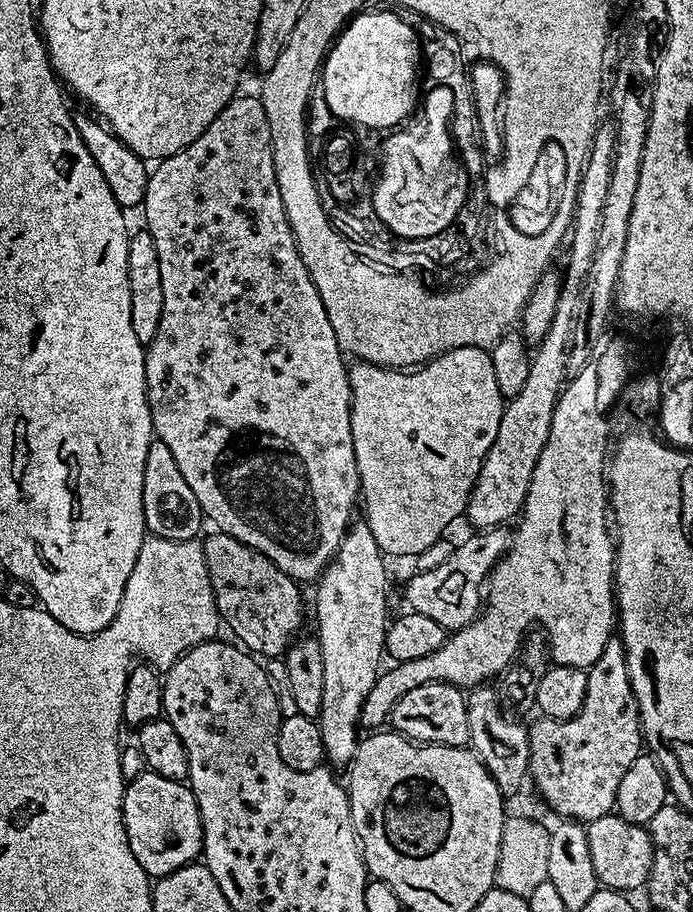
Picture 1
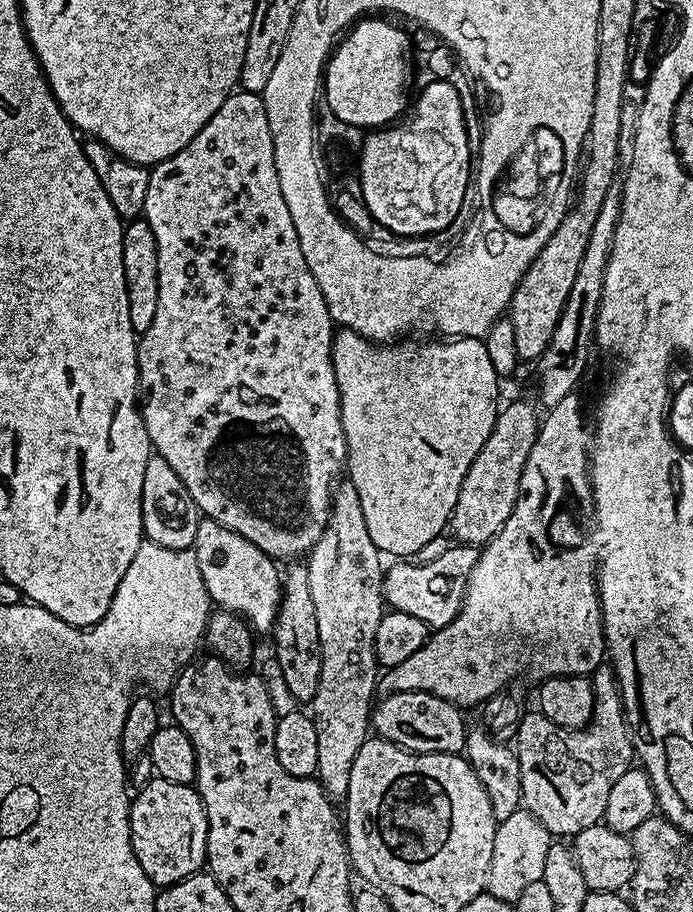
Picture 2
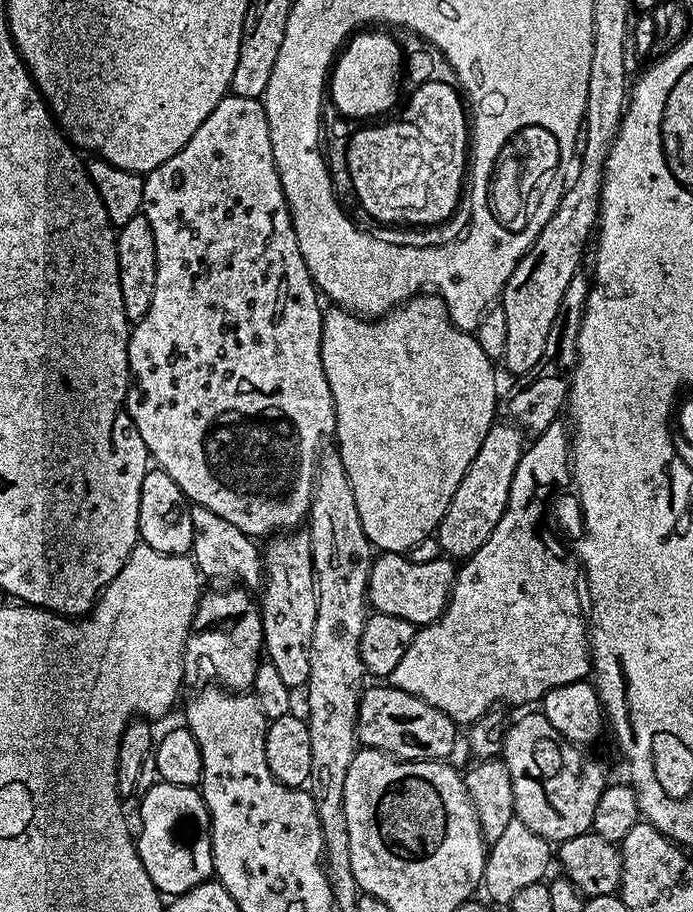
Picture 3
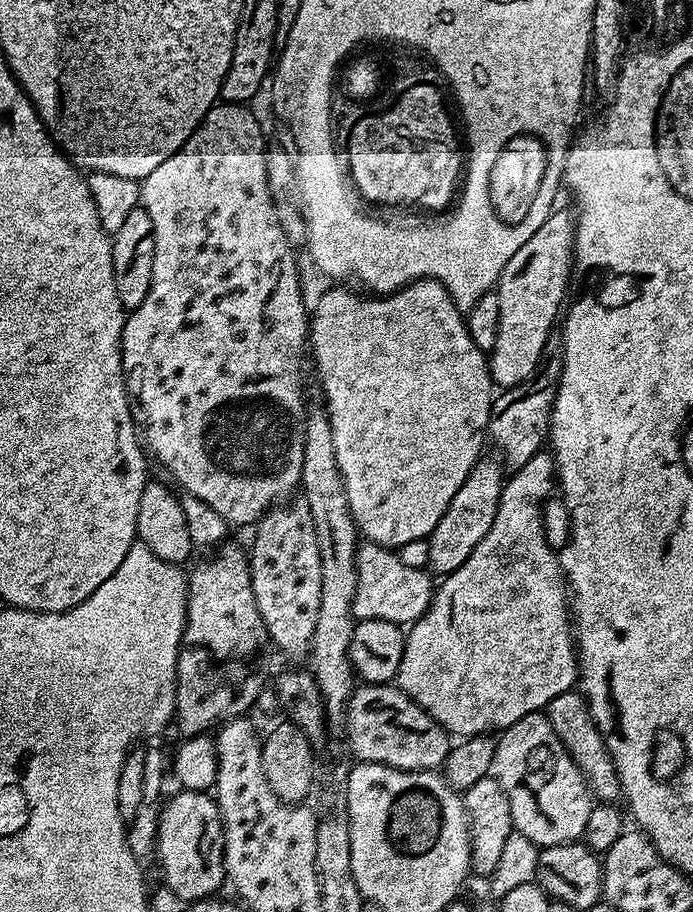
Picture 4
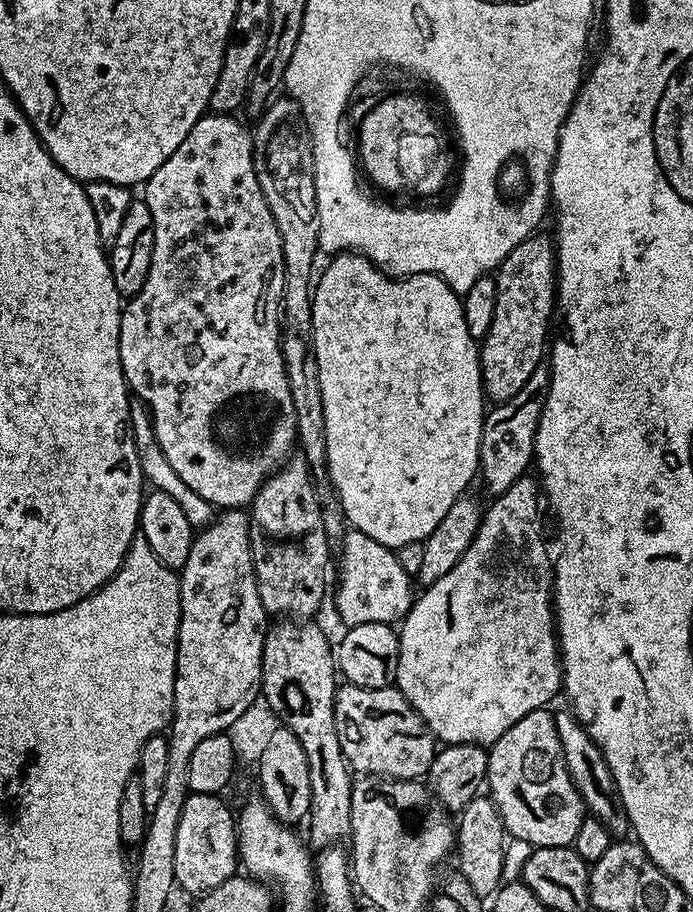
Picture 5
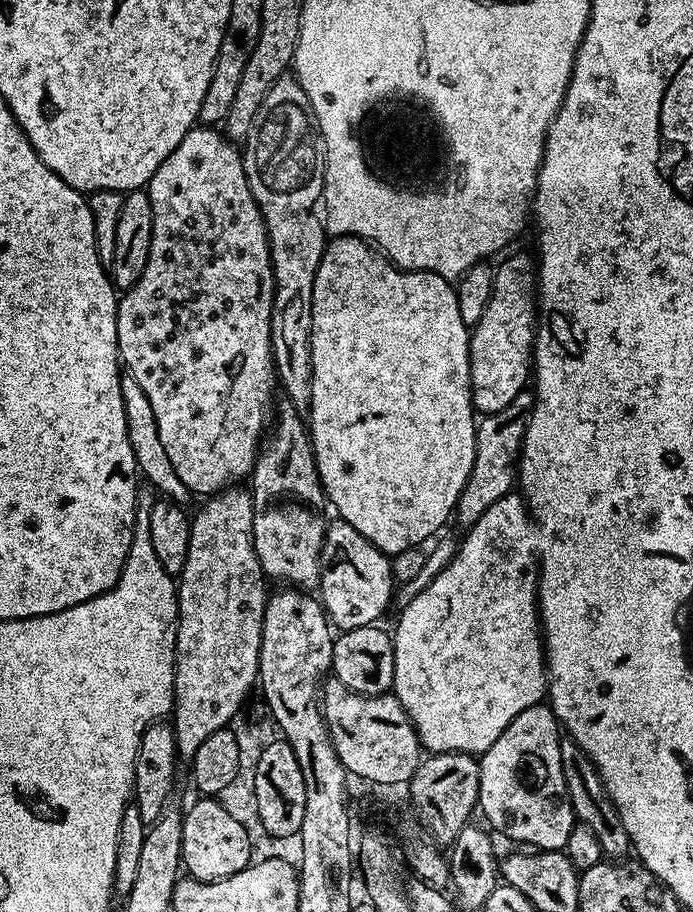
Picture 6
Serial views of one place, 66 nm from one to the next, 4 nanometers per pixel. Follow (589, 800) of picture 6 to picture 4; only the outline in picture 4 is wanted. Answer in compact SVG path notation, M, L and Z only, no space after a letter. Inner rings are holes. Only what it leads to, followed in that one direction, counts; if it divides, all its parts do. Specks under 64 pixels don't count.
M573 690L566 694L560 694L552 699L546 709L548 724L554 730L554 734L558 734L558 738L562 742L564 750L570 754L573 762L580 767L580 773L584 775L588 781L588 787L595 799L600 802L616 802L621 799L620 779L616 773L616 763L610 754L610 750L604 741L604 735L598 730L598 726L594 722L594 718L590 714L590 706L583 696L583 693Z

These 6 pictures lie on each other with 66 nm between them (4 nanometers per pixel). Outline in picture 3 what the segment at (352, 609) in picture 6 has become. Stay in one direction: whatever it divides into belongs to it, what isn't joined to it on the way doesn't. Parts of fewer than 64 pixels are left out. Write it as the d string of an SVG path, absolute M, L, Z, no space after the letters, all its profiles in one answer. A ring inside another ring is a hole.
M386 552L377 555L368 579L368 603L375 611L394 618L406 618L406 622L417 626L433 624L448 605L457 571L457 565L448 558L413 564L404 554Z

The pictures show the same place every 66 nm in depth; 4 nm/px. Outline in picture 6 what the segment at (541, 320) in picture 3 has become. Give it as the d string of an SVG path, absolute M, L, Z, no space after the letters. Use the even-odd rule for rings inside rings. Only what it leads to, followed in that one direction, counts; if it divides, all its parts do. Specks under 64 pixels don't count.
M526 253L517 256L505 255L501 264L495 265L496 277L490 302L482 318L470 329L468 353L470 354L470 382L472 383L472 407L477 413L487 414L506 410L514 398L529 383L530 369L534 364L534 345L536 343L536 326L538 323L538 264Z

